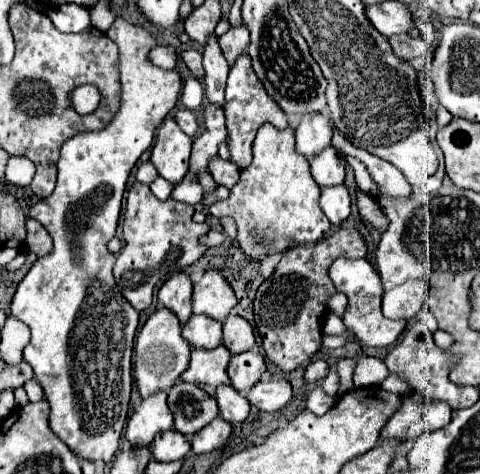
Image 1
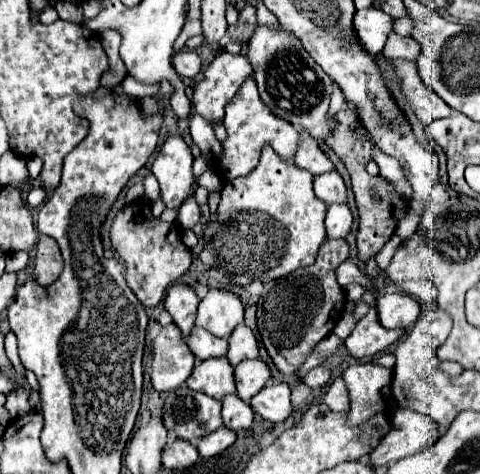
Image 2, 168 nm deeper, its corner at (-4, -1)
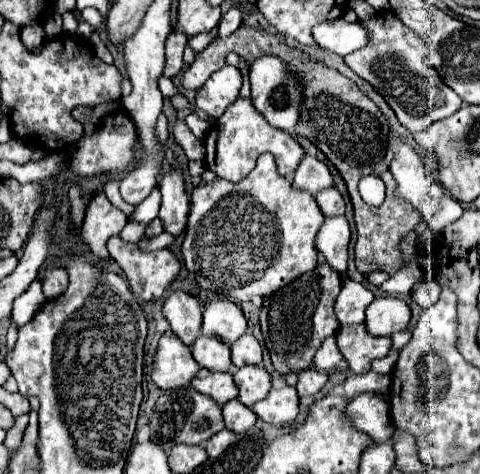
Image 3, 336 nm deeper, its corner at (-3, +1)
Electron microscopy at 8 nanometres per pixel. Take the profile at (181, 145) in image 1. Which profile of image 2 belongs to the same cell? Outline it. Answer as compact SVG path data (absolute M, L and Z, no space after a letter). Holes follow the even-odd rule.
M169 136L153 162L151 172L161 184L161 200L165 208L179 210L189 196L193 178L193 154L181 136Z

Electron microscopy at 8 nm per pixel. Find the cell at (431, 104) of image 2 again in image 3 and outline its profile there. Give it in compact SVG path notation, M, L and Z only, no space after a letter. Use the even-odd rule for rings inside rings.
M378 12L372 20L362 24L370 30L370 42L362 50L344 56L344 60L360 78L368 80L384 96L402 126L416 134L426 130L434 120L448 118L462 106L462 100L454 90L450 90L440 80L438 72L426 64L430 46L410 32L410 28L406 28L392 12Z

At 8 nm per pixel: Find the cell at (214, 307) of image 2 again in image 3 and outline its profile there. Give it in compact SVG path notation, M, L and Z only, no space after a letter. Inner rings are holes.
M216 298L206 304L200 330L204 336L214 336L232 344L246 332L246 318L238 304L226 298Z

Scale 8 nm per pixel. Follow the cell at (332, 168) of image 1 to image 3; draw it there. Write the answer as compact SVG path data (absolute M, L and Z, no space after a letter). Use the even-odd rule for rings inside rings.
M330 186L330 188L322 190L322 192L318 192L316 202L318 202L320 210L322 210L326 216L344 214L344 198L342 198L342 194L338 192L336 186Z

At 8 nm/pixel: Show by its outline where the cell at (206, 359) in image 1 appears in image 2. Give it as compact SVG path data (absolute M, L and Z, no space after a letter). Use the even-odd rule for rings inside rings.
M211 358L207 362L201 362L187 378L187 386L191 390L209 394L215 400L221 400L227 394L235 394L233 366L227 362L227 358Z

